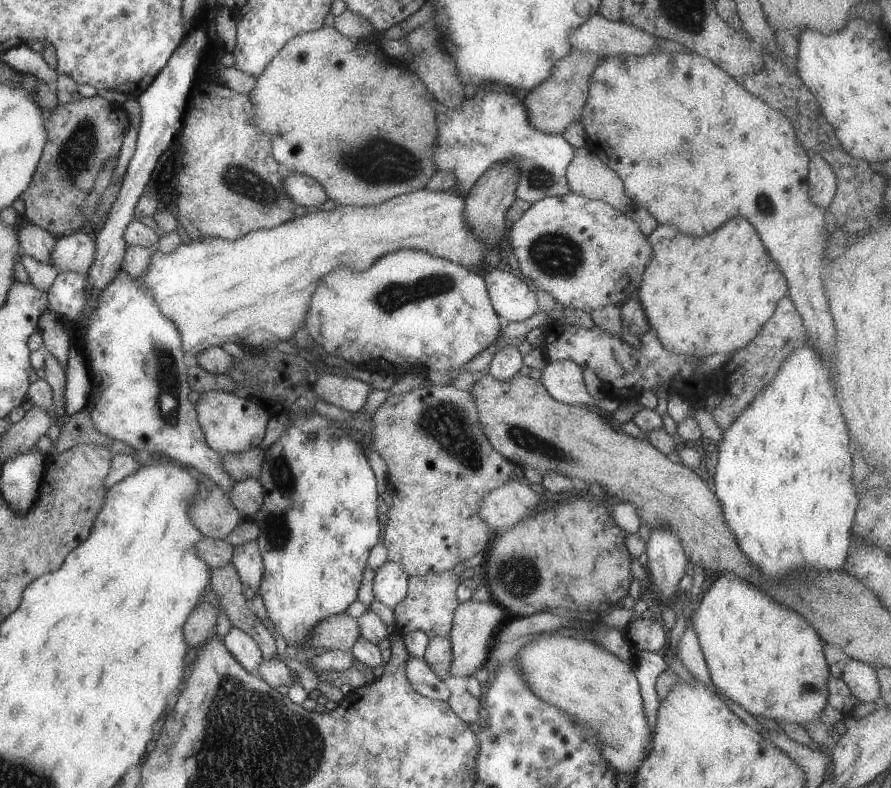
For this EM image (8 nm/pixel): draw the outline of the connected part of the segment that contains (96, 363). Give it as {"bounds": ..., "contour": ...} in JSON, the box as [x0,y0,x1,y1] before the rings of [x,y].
{"bounds":[48,269,236,496],"contour":[[[120,269],[114,277],[112,282],[108,283],[108,286],[101,292],[101,295],[95,300],[95,304],[92,305],[91,301],[87,300],[89,291],[87,290],[87,273],[77,273],[76,271],[64,271],[60,273],[54,280],[53,284],[48,289],[49,307],[57,312],[61,317],[60,320],[66,323],[66,328],[69,330],[70,342],[76,341],[79,346],[79,351],[84,356],[86,362],[88,362],[89,377],[91,383],[100,388],[100,396],[96,398],[94,408],[91,411],[91,419],[95,429],[112,440],[121,440],[126,442],[128,446],[132,446],[135,450],[146,450],[151,454],[162,453],[174,460],[174,462],[180,465],[188,466],[192,469],[196,469],[198,472],[209,476],[228,496],[235,487],[236,481],[224,470],[222,464],[222,457],[219,452],[212,450],[208,446],[204,433],[197,419],[197,412],[195,406],[188,399],[188,394],[191,392],[188,382],[188,364],[184,360],[184,349],[182,348],[182,339],[178,329],[174,322],[168,317],[165,317],[158,304],[156,304],[155,297],[150,289],[147,289],[143,284],[138,284],[137,280],[134,280],[129,273]]]}

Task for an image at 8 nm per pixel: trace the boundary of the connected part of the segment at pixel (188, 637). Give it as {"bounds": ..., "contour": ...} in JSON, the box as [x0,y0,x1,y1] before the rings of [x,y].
{"bounds":[184,601,218,648],"contour":[[[205,601],[192,609],[184,623],[184,636],[189,648],[200,648],[209,641],[209,637],[216,635],[218,615],[218,609]]]}

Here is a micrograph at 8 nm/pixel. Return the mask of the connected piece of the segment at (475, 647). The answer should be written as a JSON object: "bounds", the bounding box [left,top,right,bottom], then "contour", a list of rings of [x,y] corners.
{"bounds":[448,599,508,676],"contour":[[[468,599],[461,602],[454,611],[453,625],[448,639],[454,643],[454,655],[451,662],[449,676],[470,676],[482,667],[490,658],[494,635],[498,628],[507,620],[508,614],[504,607],[494,600],[477,601]]]}

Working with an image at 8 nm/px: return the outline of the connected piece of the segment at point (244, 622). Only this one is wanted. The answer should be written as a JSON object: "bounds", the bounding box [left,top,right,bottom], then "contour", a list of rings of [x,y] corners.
{"bounds":[209,563,278,659],"contour":[[[233,563],[212,570],[209,582],[219,605],[234,627],[247,632],[258,643],[264,659],[271,659],[278,646],[262,620],[250,610],[251,599],[243,591],[243,582]]]}

